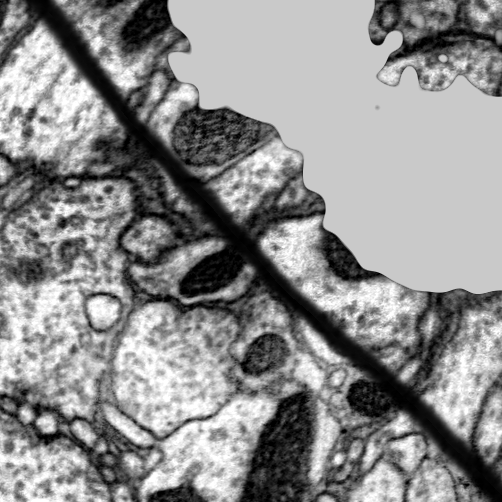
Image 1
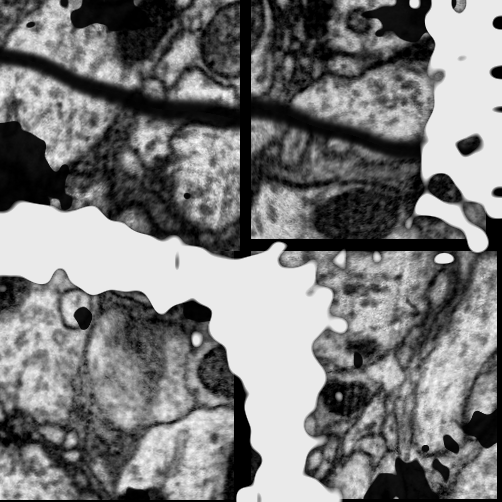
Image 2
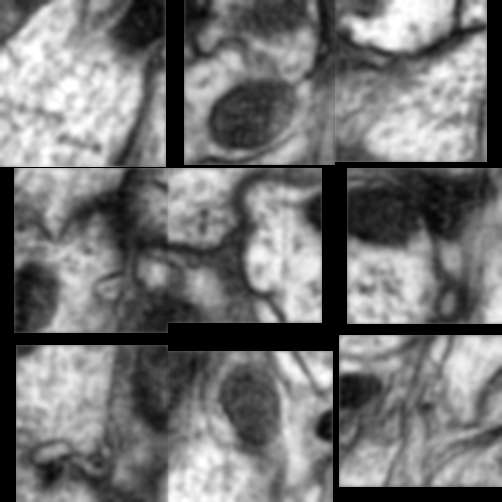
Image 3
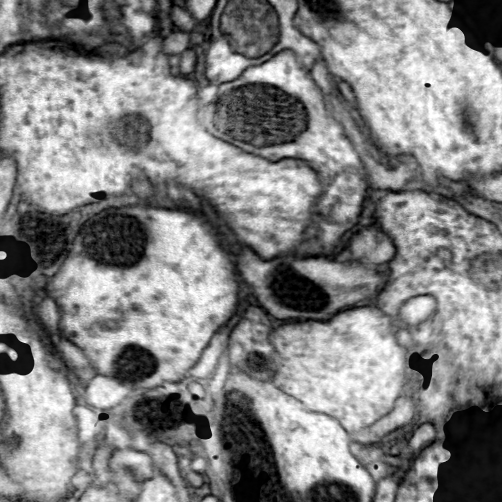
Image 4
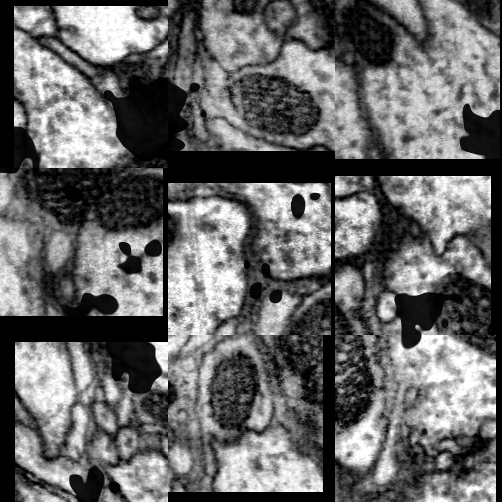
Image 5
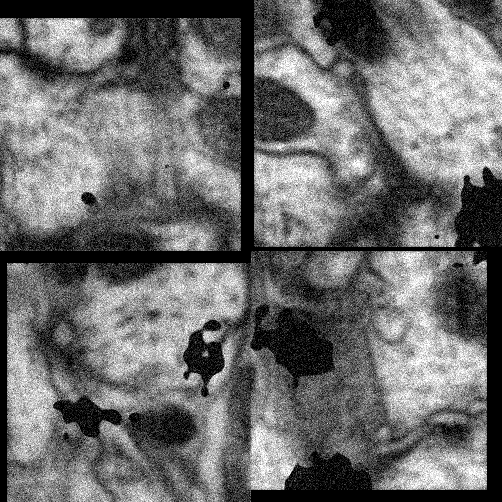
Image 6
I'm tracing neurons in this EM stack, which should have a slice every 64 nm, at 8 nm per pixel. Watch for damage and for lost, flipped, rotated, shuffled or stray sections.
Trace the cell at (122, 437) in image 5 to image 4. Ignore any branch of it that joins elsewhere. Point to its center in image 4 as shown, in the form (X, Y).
(132, 469)

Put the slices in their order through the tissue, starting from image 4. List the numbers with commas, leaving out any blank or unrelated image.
4, 1, 2, 6, 3, 5

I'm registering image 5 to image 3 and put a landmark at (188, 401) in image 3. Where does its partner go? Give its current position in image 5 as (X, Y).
(292, 384)

